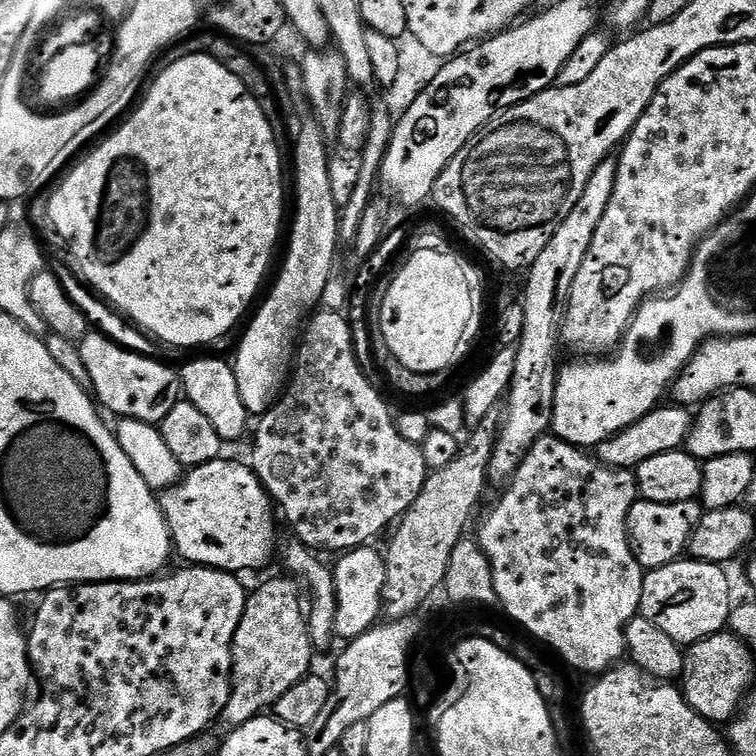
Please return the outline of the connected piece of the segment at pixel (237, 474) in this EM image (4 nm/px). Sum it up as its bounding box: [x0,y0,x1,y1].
[159,458,277,574]

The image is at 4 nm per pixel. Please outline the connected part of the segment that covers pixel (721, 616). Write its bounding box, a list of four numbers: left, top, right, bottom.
[639,558,734,646]

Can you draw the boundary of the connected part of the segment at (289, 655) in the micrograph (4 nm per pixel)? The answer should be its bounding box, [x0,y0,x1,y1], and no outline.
[219,578,314,730]

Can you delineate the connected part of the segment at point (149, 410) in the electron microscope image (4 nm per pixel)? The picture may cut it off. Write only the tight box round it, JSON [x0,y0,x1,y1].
[78,330,182,426]

